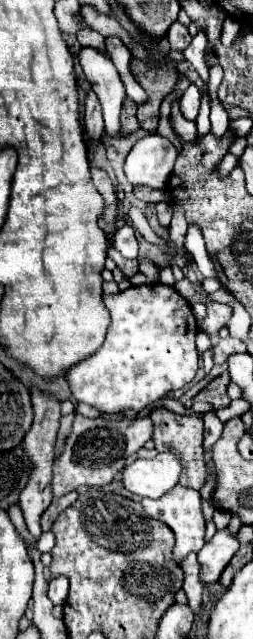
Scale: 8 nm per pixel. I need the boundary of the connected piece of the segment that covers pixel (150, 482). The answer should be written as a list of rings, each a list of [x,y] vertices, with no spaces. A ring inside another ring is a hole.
[[[158,453],[154,459],[136,459],[124,467],[122,483],[138,497],[158,499],[178,485],[180,473],[182,465],[174,453]]]

